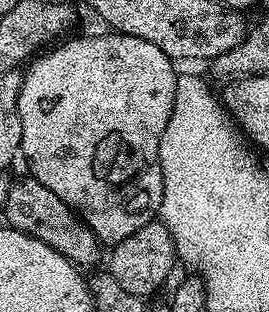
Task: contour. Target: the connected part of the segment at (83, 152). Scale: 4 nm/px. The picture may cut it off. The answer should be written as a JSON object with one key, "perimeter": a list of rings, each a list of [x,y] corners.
{"perimeter":[[[106,31],[103,37],[80,37],[41,57],[39,56],[25,70],[22,80],[22,91],[18,100],[20,123],[22,124],[21,156],[23,158],[26,156],[26,161],[30,164],[29,172],[33,177],[40,183],[44,183],[44,187],[48,187],[48,191],[60,195],[60,199],[64,199],[64,203],[68,203],[68,207],[85,221],[103,246],[119,245],[124,239],[136,235],[136,231],[140,231],[140,227],[155,220],[162,207],[164,183],[160,171],[160,141],[161,133],[168,126],[169,116],[172,115],[174,93],[177,91],[175,62],[168,55],[164,55],[164,51],[160,51],[160,47],[139,37],[129,37],[127,33],[117,31]]]}

